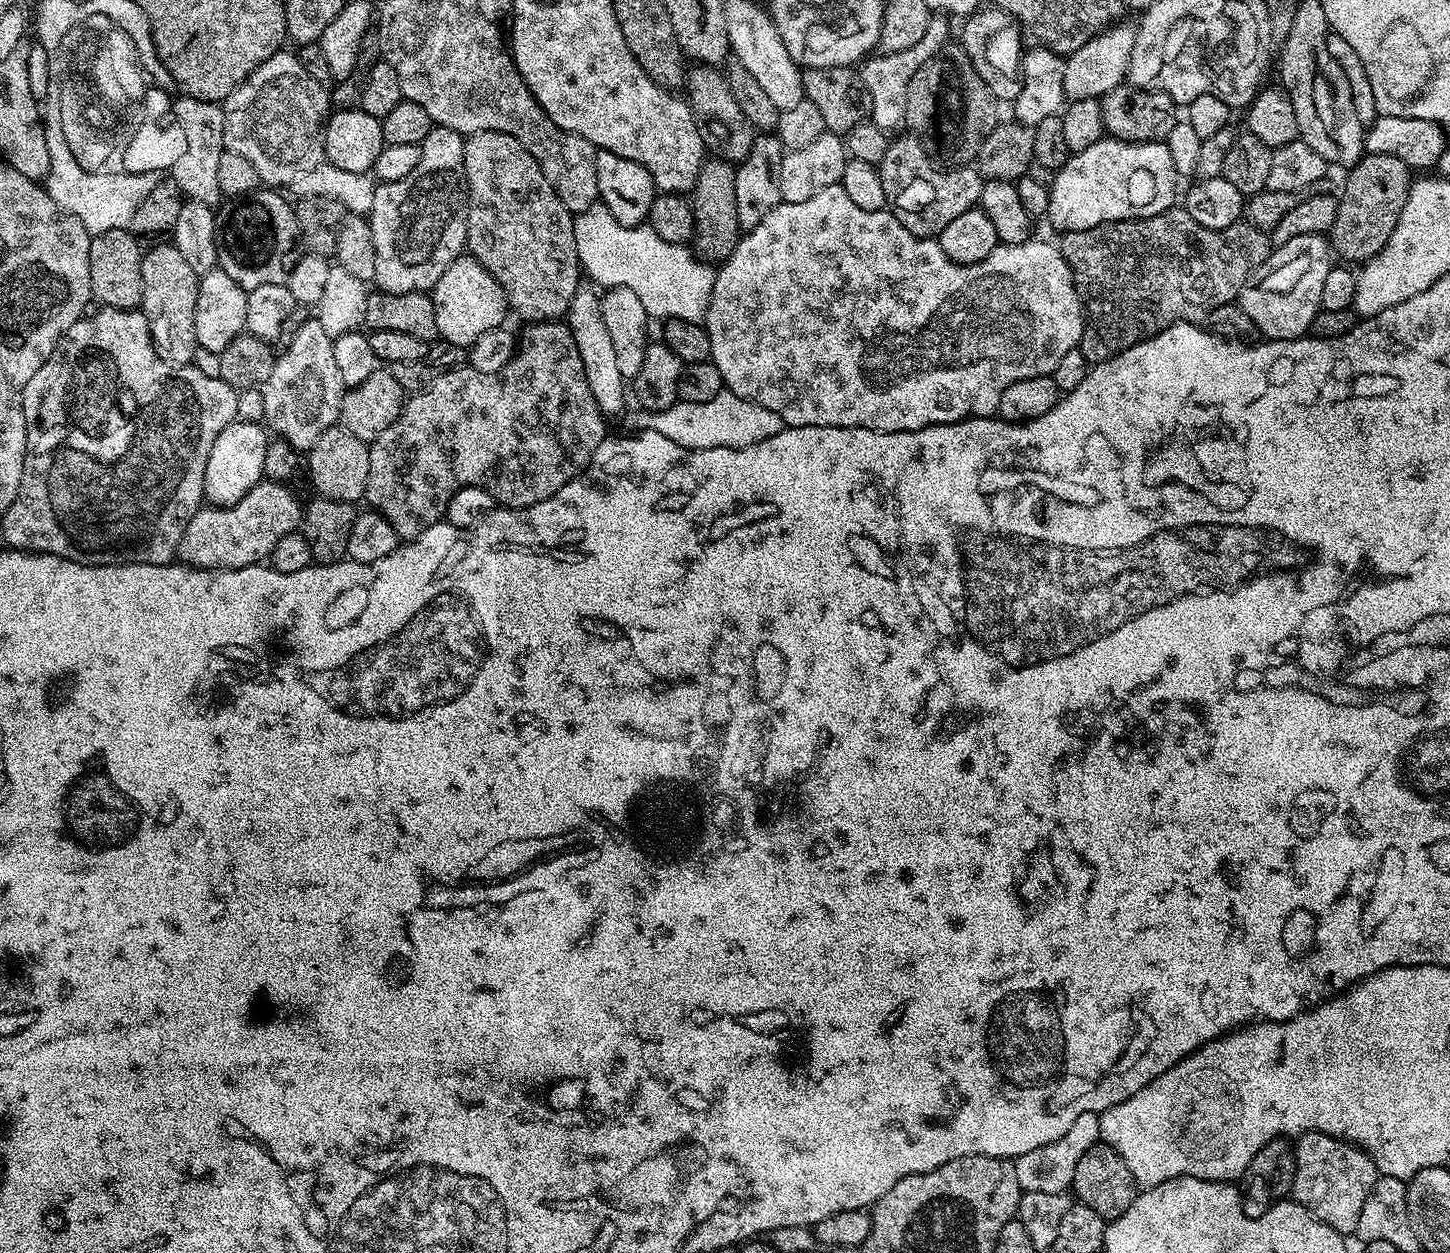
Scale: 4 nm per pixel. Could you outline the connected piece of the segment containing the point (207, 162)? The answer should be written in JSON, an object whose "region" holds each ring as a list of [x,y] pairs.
{"region":[[[181,95],[184,104],[176,108],[180,112],[180,120],[184,120],[184,128],[188,128],[188,152],[184,152],[184,160],[176,164],[176,175],[173,180],[181,193],[189,200],[206,202],[216,206],[221,203],[218,186],[218,158],[226,151],[224,147],[224,110],[219,103],[211,100],[195,100]]]}

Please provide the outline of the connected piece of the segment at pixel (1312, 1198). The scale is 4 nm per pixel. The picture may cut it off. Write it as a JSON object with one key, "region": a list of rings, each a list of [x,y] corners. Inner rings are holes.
{"region":[[[1306,1132],[1295,1141],[1294,1147],[1296,1169],[1291,1199],[1336,1232],[1355,1233],[1366,1194],[1370,1194],[1378,1179],[1376,1163],[1355,1144],[1341,1140],[1338,1136],[1328,1136],[1325,1132]]]}

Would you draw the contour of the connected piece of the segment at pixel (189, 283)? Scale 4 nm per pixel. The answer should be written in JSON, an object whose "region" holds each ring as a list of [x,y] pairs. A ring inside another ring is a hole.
{"region":[[[167,243],[156,244],[144,252],[140,308],[158,358],[170,366],[182,368],[191,365],[198,347],[194,334],[194,305],[198,302],[200,276],[186,263],[186,258],[182,258],[175,243]]]}

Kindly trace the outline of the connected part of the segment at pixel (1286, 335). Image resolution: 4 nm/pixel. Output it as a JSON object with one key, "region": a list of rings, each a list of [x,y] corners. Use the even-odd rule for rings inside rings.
{"region":[[[1323,235],[1290,238],[1290,242],[1269,251],[1266,262],[1262,262],[1262,266],[1254,269],[1252,277],[1244,283],[1244,288],[1239,294],[1239,306],[1242,310],[1246,310],[1250,322],[1258,326],[1261,337],[1270,340],[1297,340],[1311,329],[1314,318],[1320,313],[1322,285],[1324,285],[1326,274],[1333,266],[1334,260],[1330,255],[1330,244]]]}

